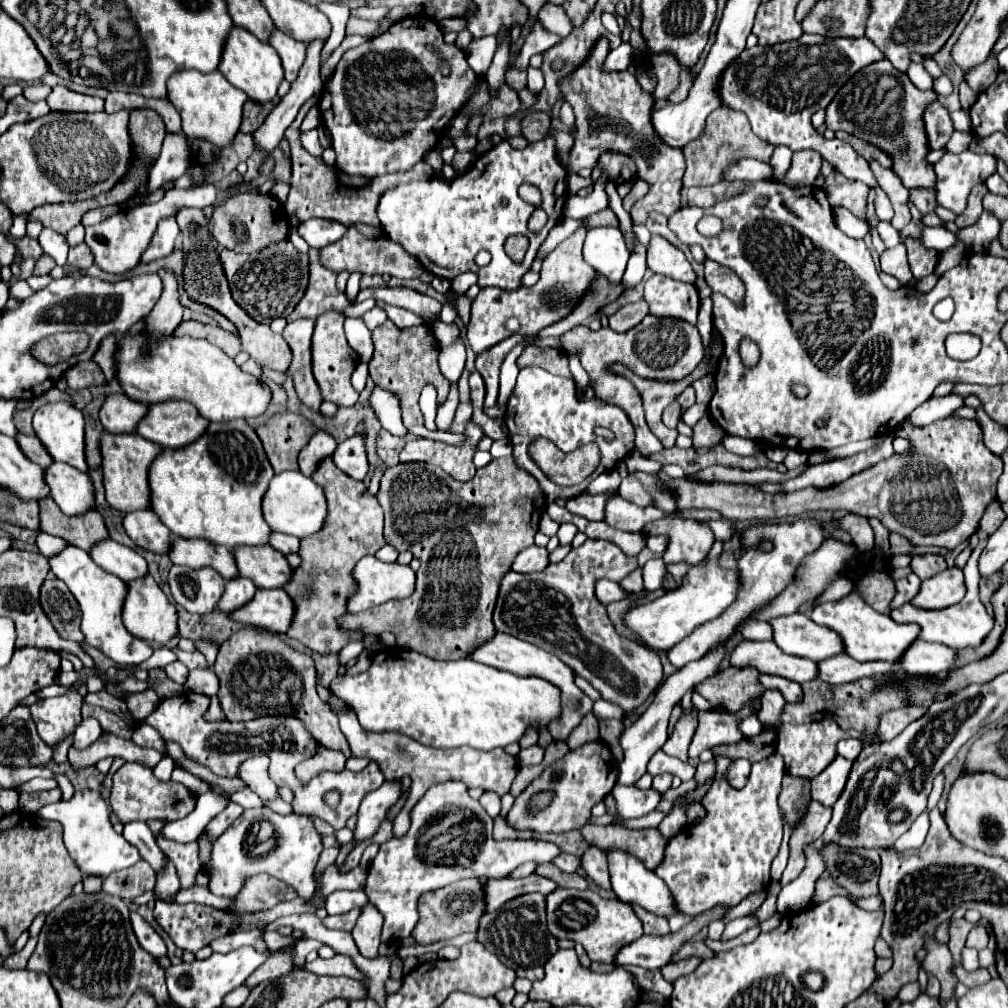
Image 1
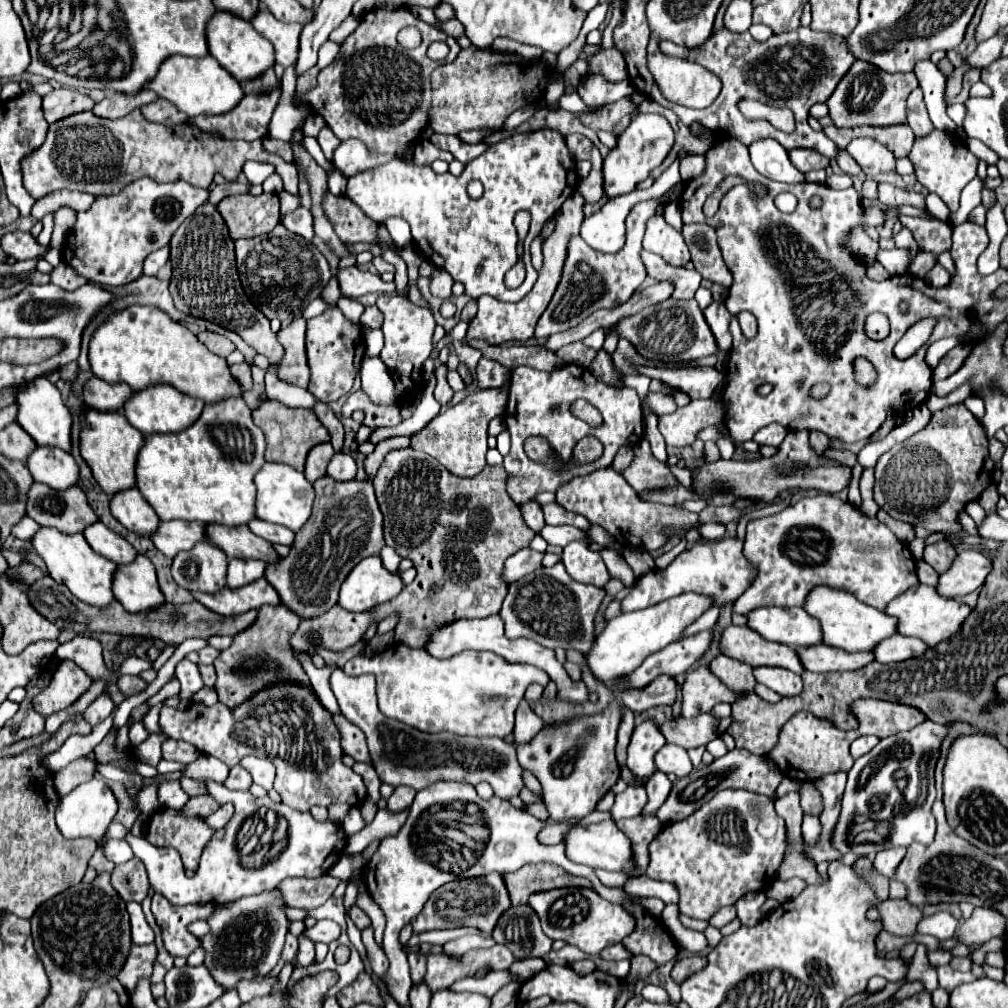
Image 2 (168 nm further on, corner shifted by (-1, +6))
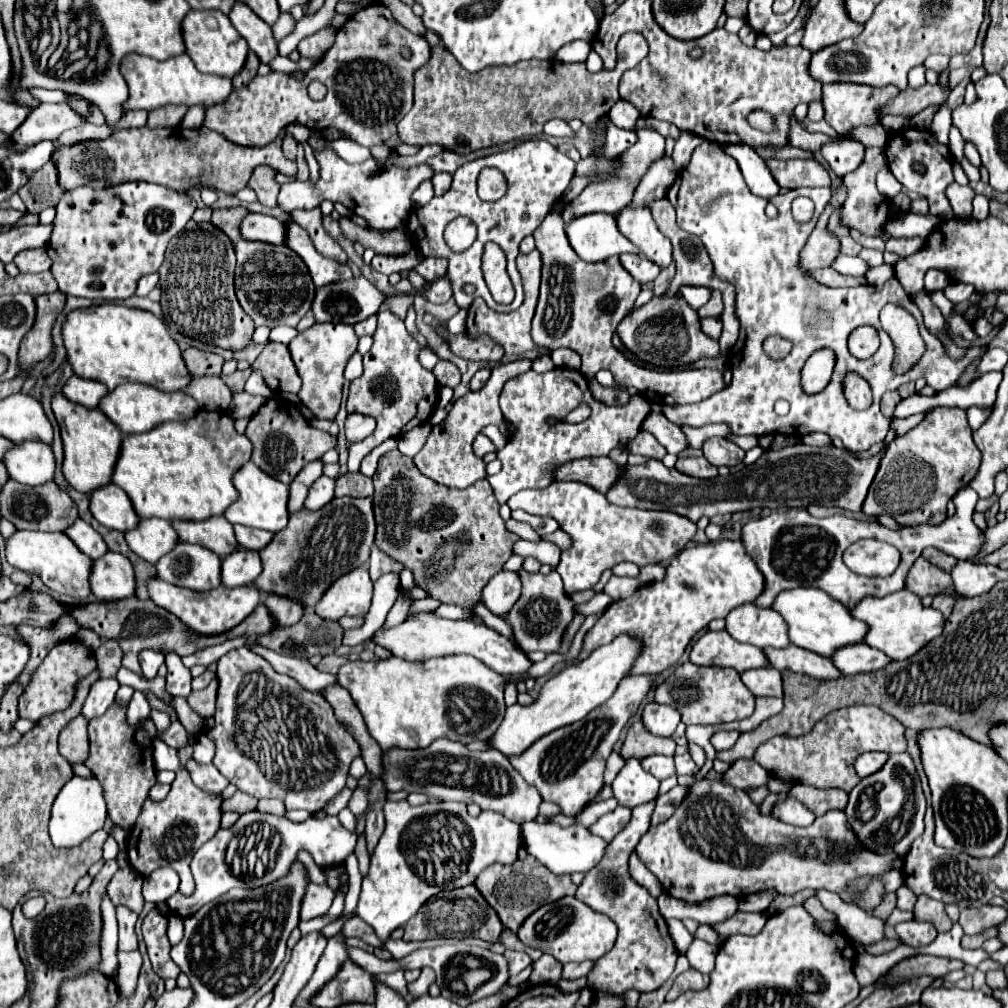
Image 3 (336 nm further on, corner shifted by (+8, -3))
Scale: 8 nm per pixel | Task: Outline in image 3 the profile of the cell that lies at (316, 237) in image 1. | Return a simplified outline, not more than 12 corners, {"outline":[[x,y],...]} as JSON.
{"outline":[[247,214],[243,240],[285,244],[285,222]]}

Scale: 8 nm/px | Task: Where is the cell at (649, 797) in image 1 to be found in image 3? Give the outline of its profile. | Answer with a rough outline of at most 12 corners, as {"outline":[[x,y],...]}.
{"outline":[[631,808],[603,814],[589,832],[611,842],[631,820]]}

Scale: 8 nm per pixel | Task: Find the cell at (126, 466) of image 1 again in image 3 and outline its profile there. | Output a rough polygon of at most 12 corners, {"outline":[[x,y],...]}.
{"outline":[[63,394],[53,412],[63,474],[85,494],[107,486],[121,432],[99,410]]}

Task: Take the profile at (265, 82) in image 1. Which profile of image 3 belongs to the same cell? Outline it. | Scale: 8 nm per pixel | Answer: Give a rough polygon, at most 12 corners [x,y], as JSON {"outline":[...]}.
{"outline":[[217,10],[183,20],[187,56],[203,74],[235,78],[249,46]]}

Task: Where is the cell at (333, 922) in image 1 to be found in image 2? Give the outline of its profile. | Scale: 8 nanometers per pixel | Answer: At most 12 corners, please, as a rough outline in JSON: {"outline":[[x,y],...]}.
{"outline":[[360,907],[348,915],[360,931],[370,927],[370,919]]}

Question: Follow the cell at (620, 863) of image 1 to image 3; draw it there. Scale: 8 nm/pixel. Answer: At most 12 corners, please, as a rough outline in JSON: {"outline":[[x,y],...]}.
{"outline":[[521,824],[525,850],[555,874],[587,874],[605,840],[583,826]]}

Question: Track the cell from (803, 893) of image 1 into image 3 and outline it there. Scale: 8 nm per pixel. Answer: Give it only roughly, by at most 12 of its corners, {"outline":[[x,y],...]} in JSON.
{"outline":[[791,796],[773,816],[793,826],[809,826],[815,816]]}

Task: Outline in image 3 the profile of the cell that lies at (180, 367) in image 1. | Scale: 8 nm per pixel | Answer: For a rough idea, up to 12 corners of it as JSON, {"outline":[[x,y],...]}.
{"outline":[[121,304],[63,326],[73,372],[109,390],[193,380],[165,324]]}

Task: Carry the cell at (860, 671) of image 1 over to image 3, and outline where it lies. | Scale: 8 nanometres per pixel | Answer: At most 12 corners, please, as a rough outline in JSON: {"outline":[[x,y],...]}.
{"outline":[[765,648],[779,672],[793,670],[817,680],[837,680],[833,660],[797,648]]}

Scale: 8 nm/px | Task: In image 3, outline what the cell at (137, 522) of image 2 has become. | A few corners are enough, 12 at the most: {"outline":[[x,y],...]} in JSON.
{"outline":[[115,484],[91,492],[91,514],[105,528],[139,524],[129,496]]}

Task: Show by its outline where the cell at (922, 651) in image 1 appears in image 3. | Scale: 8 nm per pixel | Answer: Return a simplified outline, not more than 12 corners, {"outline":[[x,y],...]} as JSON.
{"outline":[[851,644],[833,654],[845,674],[875,672],[889,664],[885,652]]}

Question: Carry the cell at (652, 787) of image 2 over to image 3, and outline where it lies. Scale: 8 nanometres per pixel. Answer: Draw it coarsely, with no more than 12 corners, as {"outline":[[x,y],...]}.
{"outline":[[655,800],[633,808],[575,894],[619,928],[587,976],[651,992],[679,956],[655,898],[627,872]]}

